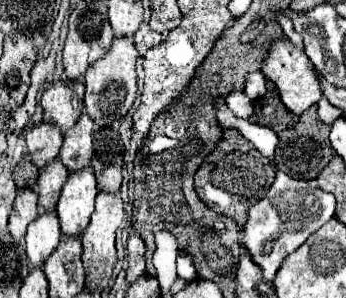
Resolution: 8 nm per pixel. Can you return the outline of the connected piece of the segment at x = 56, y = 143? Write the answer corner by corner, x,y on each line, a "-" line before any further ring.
45,121
41,125
29,129
25,139
27,139
27,149
29,149
29,159
39,169
49,165
59,155
61,145
63,145
61,131

